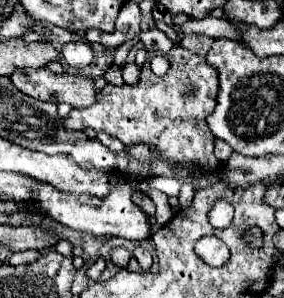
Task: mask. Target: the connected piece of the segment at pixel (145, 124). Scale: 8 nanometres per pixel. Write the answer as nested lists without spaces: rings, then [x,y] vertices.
[[[174,46],[168,53],[159,53],[169,60],[171,68],[165,76],[155,76],[149,68],[149,60],[155,52],[147,54],[147,62],[141,68],[141,80],[133,86],[111,86],[107,84],[99,102],[89,108],[73,108],[63,120],[67,130],[85,132],[93,128],[95,132],[105,132],[123,144],[151,144],[159,148],[163,164],[155,166],[157,176],[187,178],[191,168],[199,170],[219,170],[221,164],[213,154],[211,130],[207,128],[207,116],[215,110],[215,96],[219,90],[219,78],[215,68],[207,66],[203,56],[197,56],[182,46]]]

